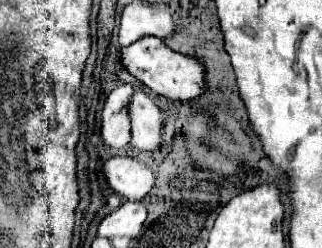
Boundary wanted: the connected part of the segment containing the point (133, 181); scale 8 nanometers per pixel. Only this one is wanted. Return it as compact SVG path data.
M115 156L103 162L103 176L113 194L123 200L141 200L153 186L155 178L147 164L127 158Z

